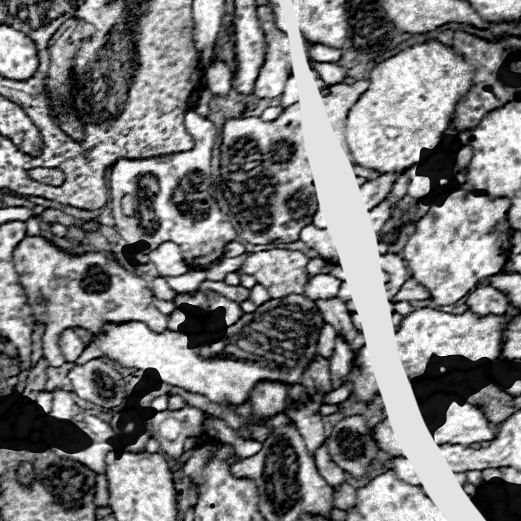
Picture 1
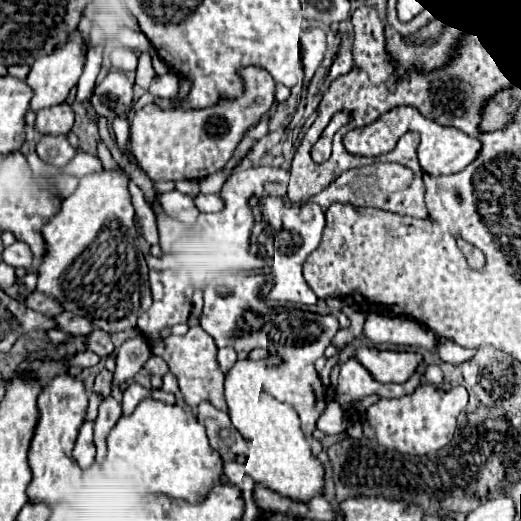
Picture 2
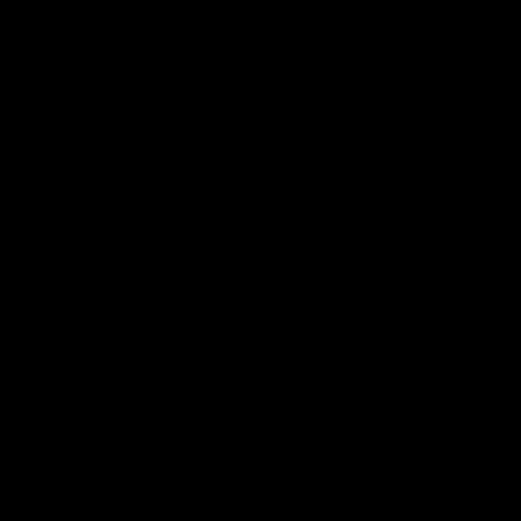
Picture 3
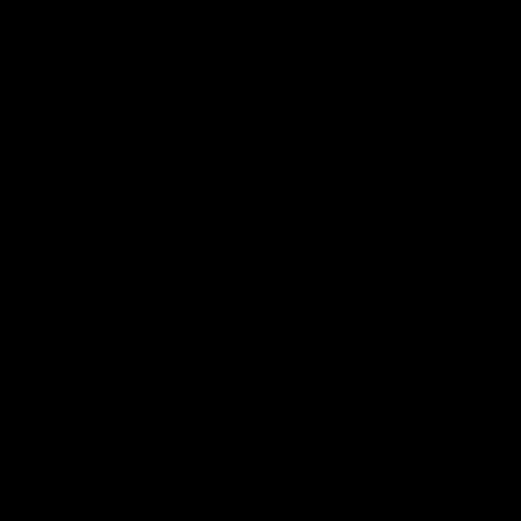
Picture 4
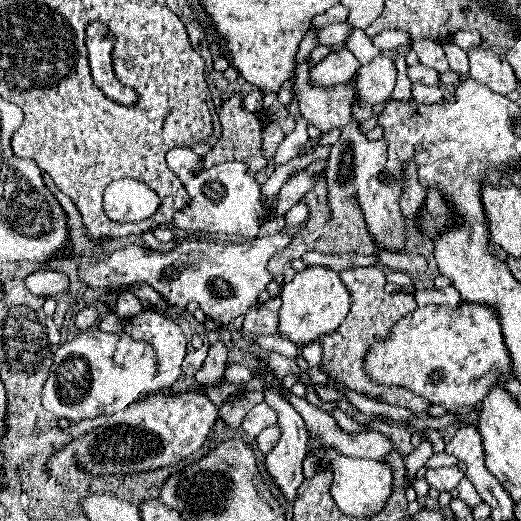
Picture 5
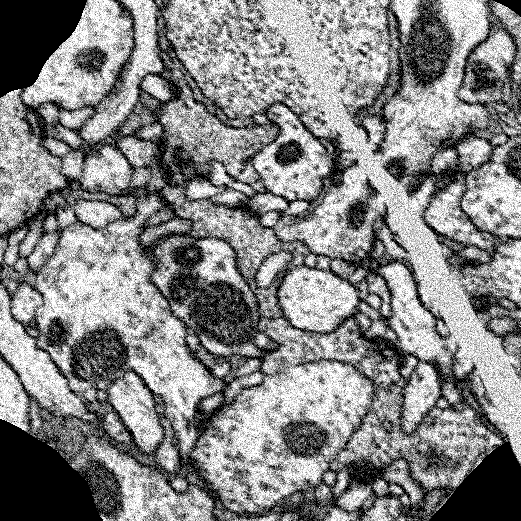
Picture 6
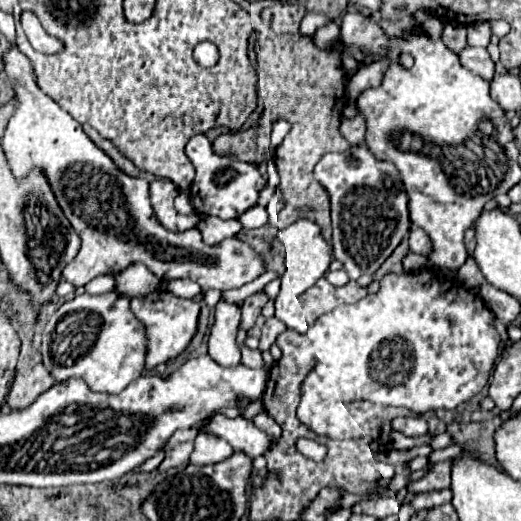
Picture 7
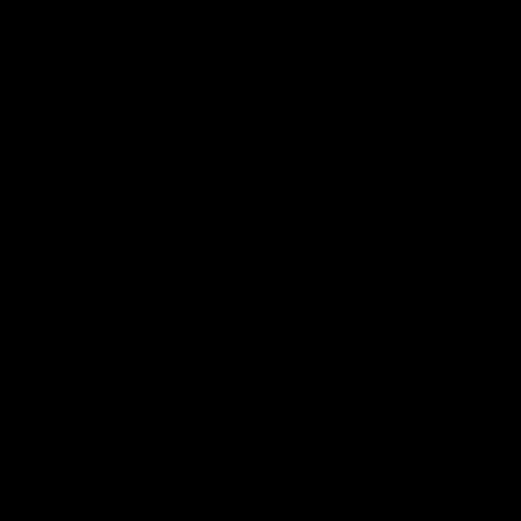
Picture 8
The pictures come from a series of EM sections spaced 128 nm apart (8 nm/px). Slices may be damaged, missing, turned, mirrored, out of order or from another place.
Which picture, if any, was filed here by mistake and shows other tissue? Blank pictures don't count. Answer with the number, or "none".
none

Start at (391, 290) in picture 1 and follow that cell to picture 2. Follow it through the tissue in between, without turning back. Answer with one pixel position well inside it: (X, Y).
(99, 343)

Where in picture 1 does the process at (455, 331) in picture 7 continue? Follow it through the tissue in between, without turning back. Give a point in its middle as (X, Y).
(485, 300)

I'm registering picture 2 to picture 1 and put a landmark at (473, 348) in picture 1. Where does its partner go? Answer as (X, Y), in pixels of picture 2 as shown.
(41, 434)

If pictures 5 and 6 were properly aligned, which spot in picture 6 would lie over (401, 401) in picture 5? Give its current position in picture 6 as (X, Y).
(349, 434)

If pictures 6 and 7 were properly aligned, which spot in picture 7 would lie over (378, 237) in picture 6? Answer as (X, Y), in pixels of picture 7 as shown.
(214, 299)

